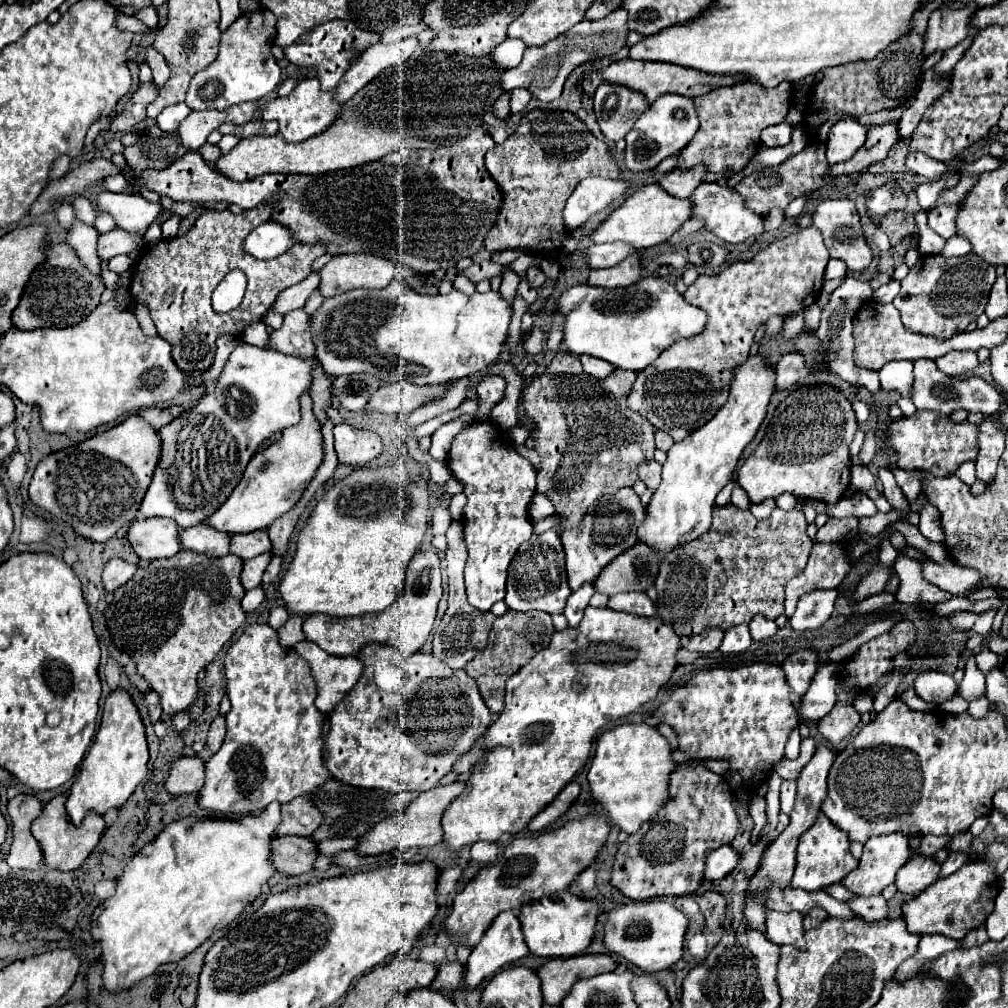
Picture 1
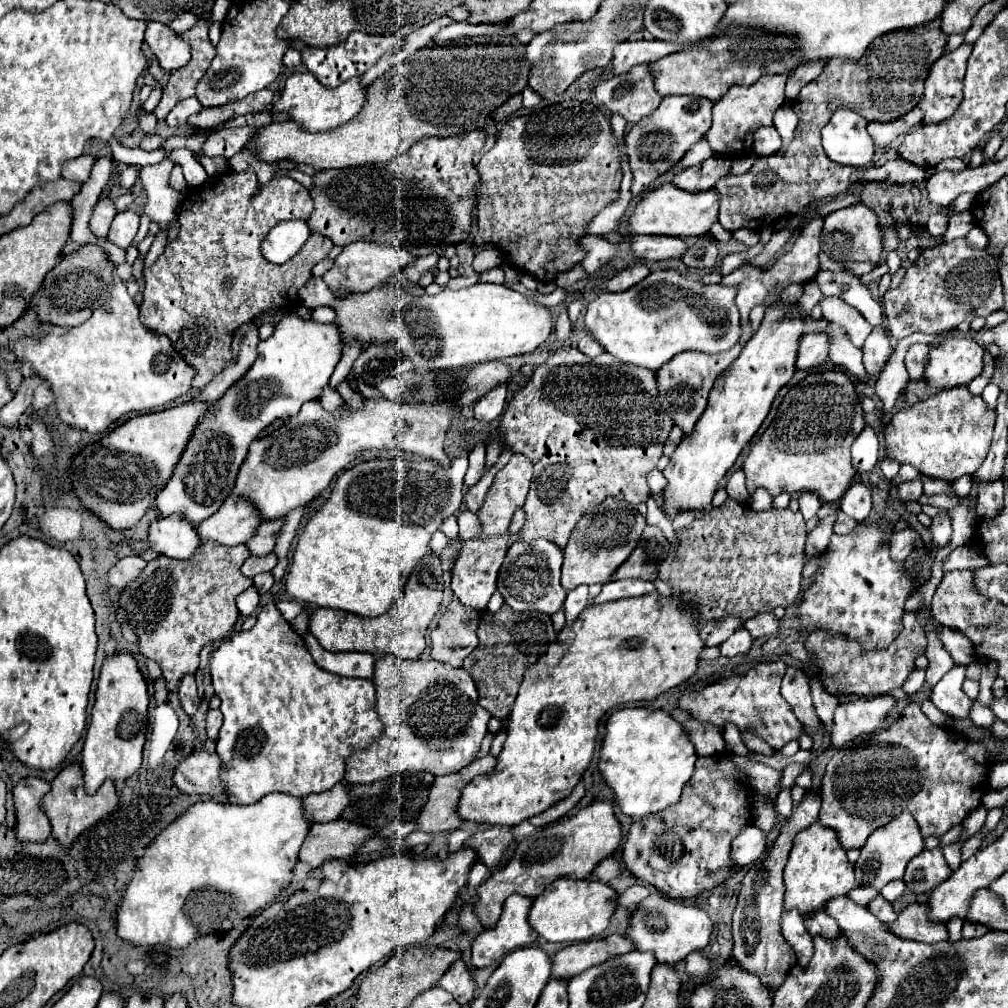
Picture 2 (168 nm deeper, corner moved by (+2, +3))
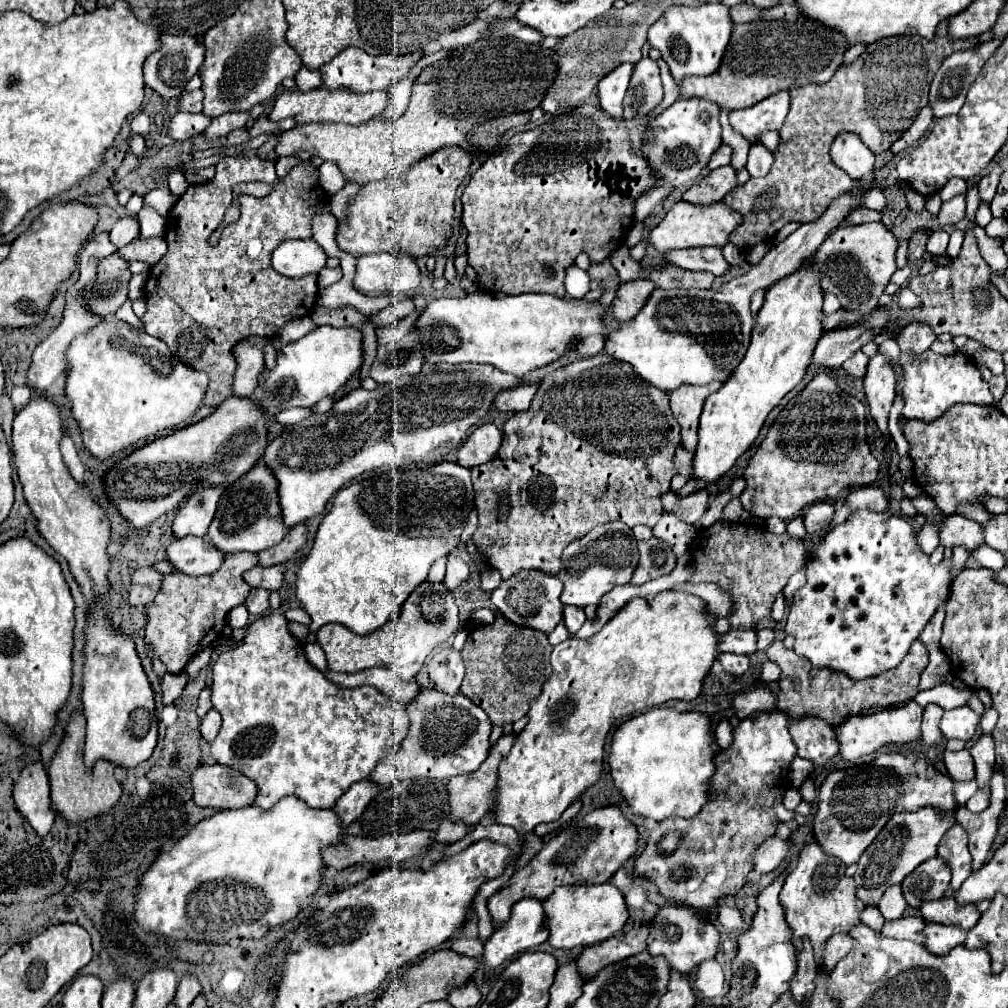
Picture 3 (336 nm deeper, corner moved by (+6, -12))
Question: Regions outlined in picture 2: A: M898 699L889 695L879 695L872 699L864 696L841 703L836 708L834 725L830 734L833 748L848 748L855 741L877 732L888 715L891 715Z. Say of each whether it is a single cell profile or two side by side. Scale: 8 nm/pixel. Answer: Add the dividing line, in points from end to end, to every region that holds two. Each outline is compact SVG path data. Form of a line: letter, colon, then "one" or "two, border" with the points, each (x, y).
A: one

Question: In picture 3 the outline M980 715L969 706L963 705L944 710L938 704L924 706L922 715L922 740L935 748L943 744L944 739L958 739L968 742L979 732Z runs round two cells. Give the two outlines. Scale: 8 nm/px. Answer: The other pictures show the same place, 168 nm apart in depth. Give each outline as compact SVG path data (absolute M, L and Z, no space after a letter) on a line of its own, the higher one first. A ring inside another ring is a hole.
M930 703L924 706L922 715L922 740L925 744L935 748L943 744L944 737L939 729L939 723L944 714L944 709L938 704Z
M963 705L951 710L944 710L939 729L944 739L958 739L968 742L979 732L980 715L969 706Z

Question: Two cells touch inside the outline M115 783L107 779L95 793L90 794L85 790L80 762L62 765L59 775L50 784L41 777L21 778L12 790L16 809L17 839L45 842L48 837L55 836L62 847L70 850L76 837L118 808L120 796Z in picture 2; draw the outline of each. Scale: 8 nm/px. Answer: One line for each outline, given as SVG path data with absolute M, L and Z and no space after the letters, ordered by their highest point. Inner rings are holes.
M80 762L62 765L59 775L50 783L49 793L42 800L43 811L51 823L52 836L59 840L62 847L70 850L76 837L79 837L94 823L98 823L100 819L105 818L106 815L118 808L120 796L115 783L107 779L95 793L90 794L85 790Z
M25 777L13 787L16 809L17 839L20 841L45 842L52 836L51 823L43 811L42 800L51 784L41 777Z

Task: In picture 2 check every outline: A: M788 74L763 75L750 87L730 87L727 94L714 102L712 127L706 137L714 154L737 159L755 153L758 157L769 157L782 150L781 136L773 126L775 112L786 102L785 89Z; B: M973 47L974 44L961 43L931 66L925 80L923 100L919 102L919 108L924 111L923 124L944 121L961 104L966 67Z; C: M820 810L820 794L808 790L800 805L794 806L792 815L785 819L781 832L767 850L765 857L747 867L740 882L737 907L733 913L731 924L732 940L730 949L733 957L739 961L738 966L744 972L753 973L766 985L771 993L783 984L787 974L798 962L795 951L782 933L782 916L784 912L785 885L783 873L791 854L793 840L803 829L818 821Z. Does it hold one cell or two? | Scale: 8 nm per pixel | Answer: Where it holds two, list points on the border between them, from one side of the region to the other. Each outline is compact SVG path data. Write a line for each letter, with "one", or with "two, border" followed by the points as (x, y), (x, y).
A: two, border (771, 126), (764, 125), (753, 134), (752, 148), (754, 152)
B: one
C: one

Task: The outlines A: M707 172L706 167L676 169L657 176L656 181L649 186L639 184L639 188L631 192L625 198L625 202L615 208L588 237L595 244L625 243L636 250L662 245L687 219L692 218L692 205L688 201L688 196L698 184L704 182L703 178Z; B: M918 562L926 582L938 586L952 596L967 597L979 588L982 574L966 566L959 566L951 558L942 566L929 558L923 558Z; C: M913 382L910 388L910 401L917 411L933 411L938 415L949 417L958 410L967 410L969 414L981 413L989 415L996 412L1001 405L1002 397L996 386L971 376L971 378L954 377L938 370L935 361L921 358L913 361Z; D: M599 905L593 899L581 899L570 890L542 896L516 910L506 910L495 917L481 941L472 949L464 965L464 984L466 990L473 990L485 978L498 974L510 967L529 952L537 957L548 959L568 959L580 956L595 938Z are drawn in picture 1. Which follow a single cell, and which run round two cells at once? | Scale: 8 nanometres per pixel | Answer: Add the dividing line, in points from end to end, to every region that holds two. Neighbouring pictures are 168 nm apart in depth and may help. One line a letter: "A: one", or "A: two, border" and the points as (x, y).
A: two, border (656, 180), (659, 185), (674, 197), (687, 199)
B: one
C: one
D: two, border (517, 910), (517, 922), (520, 925), (521, 936), (525, 947), (529, 951)

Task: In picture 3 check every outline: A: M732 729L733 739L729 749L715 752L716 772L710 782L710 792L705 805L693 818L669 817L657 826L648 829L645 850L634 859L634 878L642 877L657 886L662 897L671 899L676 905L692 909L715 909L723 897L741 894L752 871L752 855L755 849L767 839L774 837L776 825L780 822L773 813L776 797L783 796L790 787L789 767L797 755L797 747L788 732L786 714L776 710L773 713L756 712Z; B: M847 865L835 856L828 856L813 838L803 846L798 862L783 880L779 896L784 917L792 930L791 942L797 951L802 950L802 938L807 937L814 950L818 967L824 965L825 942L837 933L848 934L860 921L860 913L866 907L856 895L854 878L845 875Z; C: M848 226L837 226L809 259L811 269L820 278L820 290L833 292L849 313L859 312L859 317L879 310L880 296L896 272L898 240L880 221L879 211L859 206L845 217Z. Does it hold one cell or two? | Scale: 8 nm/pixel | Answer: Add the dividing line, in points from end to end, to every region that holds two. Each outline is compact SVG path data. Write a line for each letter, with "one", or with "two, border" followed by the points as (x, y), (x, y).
A: one
B: one
C: two, border (879, 221), (864, 223), (849, 225)

